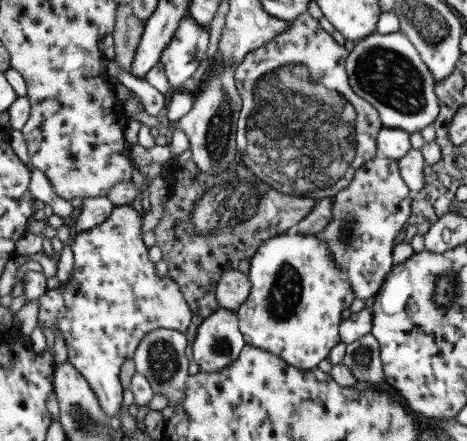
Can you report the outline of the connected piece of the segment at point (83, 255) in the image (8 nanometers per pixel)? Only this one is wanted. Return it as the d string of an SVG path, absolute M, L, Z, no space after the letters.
M114 205L111 215L97 227L80 230L71 244L74 252L74 269L66 283L55 289L47 289L39 297L38 323L52 331L58 331L68 350L68 362L94 390L100 408L106 416L114 417L122 404L123 387L120 371L124 361L134 358L142 337L154 329L176 329L185 333L192 323L194 312L180 292L179 286L168 276L160 277L156 264L150 261L149 249L142 236L142 212L138 206Z

